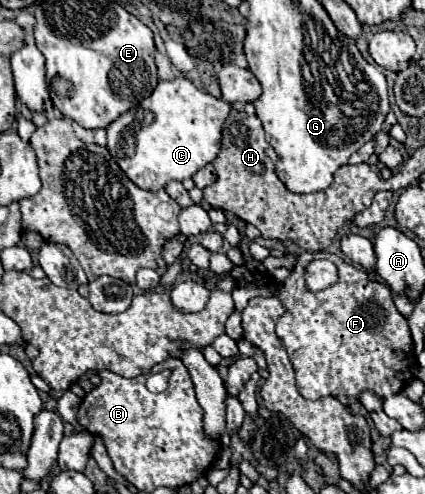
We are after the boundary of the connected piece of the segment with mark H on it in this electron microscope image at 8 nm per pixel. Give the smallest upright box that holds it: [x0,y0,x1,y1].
[204,107,382,251]

